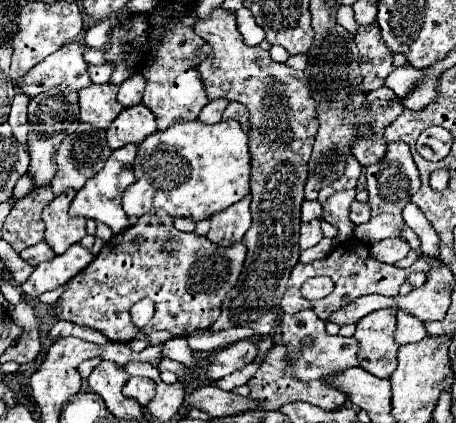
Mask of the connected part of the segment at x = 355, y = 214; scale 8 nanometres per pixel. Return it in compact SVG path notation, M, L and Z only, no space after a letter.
M357 200L351 204L349 218L351 218L353 224L363 224L363 222L369 220L369 216L371 216L371 212L369 212L369 206L367 206L367 204L361 204L361 202L357 202Z

